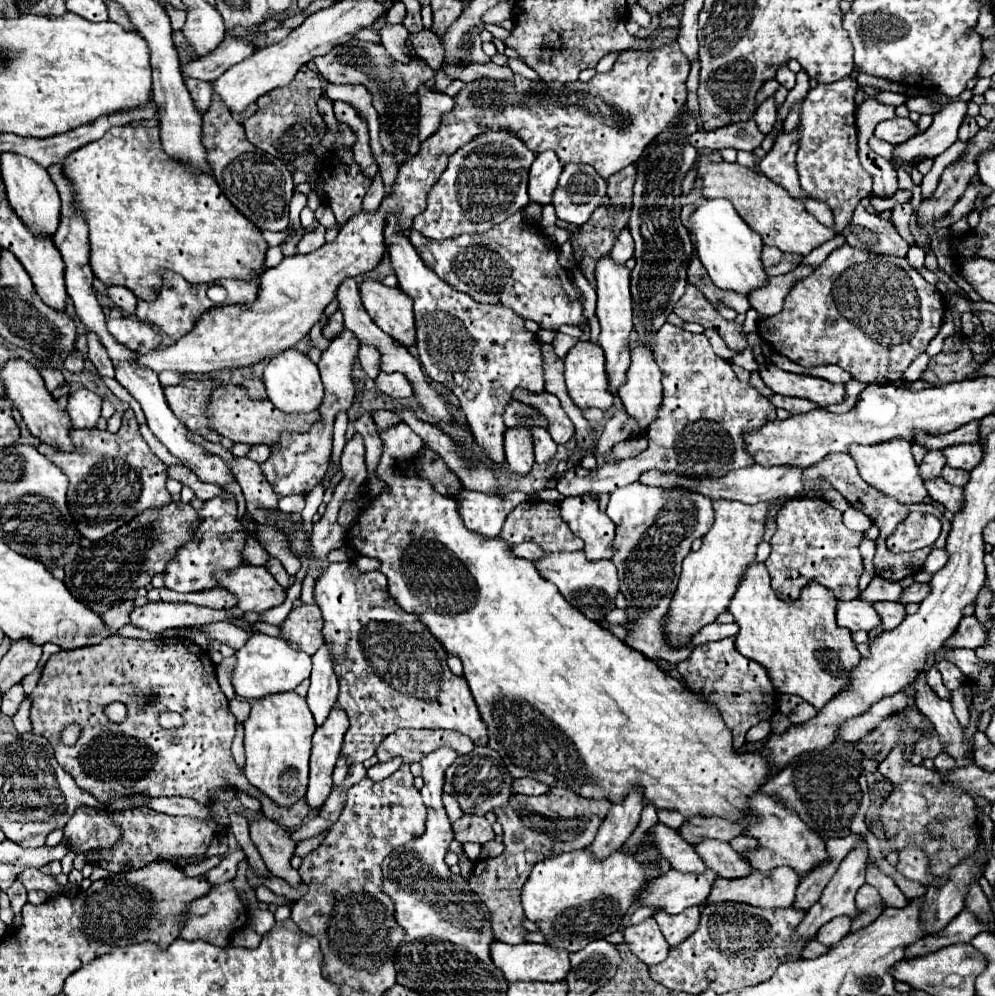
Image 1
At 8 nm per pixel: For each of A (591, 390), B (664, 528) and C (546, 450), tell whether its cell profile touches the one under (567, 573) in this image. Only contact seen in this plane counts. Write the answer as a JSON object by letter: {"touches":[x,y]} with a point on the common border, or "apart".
{"A":"apart","B":{"touches":[616,574]},"C":"apart"}

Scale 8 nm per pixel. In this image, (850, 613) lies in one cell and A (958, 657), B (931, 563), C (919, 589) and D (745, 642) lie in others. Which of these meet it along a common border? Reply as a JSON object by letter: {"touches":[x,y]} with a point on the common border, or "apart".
{"A":"apart","B":"apart","C":"apart","D":{"touches":[836,622]}}

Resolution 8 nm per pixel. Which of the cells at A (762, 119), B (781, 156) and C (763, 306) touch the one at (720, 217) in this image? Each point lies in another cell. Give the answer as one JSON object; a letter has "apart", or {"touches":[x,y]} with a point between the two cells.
{"A":"apart","B":"apart","C":{"touches":[758,286]}}

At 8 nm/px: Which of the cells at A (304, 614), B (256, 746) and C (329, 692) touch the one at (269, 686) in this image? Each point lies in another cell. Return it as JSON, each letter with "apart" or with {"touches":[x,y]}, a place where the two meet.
{"A":{"touches":[306,652]},"B":{"touches":[271,693]},"C":{"touches":[310,666]}}

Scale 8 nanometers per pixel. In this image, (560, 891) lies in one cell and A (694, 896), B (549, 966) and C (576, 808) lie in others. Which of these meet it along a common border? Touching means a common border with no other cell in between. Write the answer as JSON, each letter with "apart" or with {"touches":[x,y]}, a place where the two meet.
{"A":{"touches":[640,893]},"B":{"touches":[558,947]},"C":{"touches":[533,867]}}

